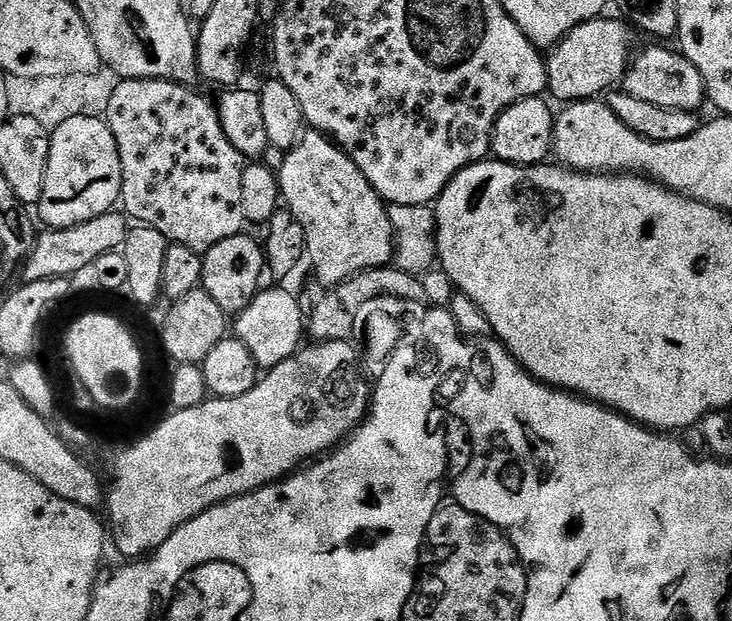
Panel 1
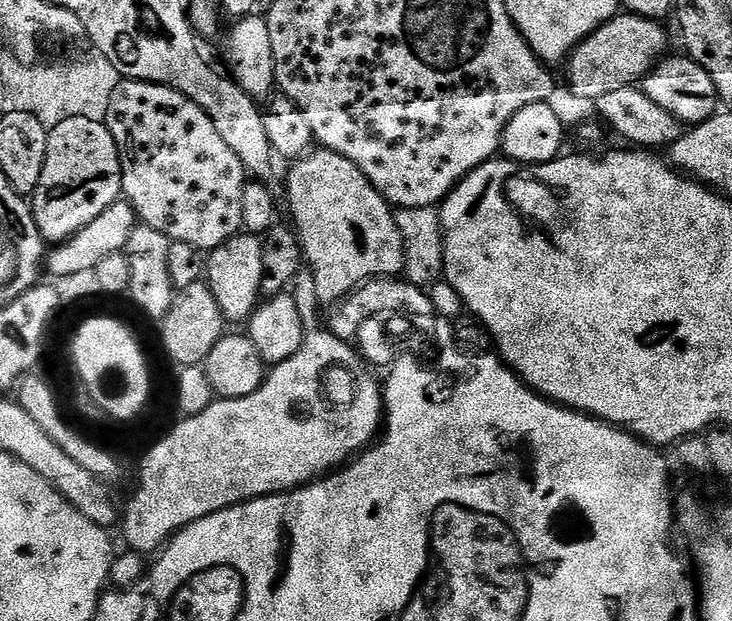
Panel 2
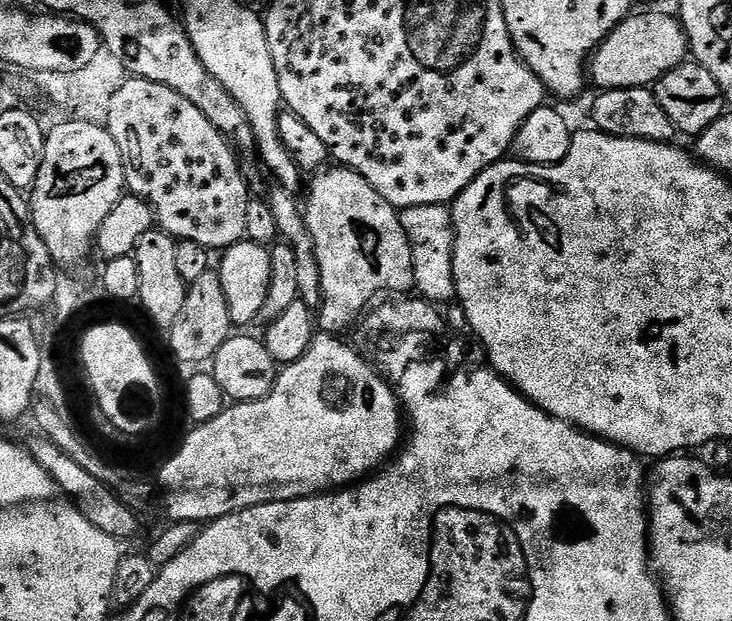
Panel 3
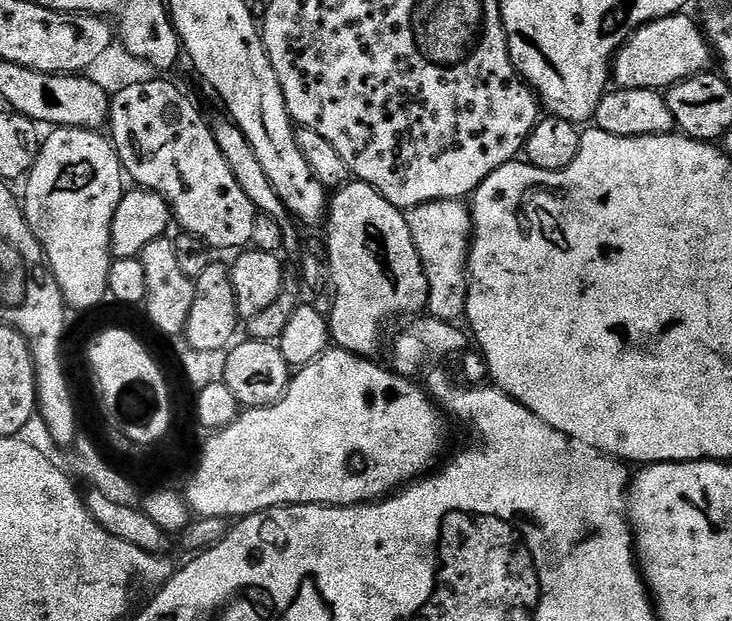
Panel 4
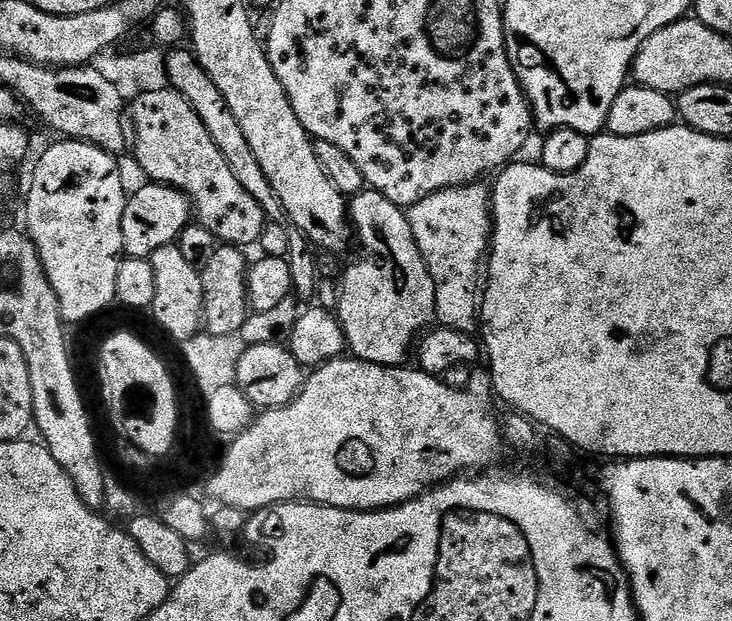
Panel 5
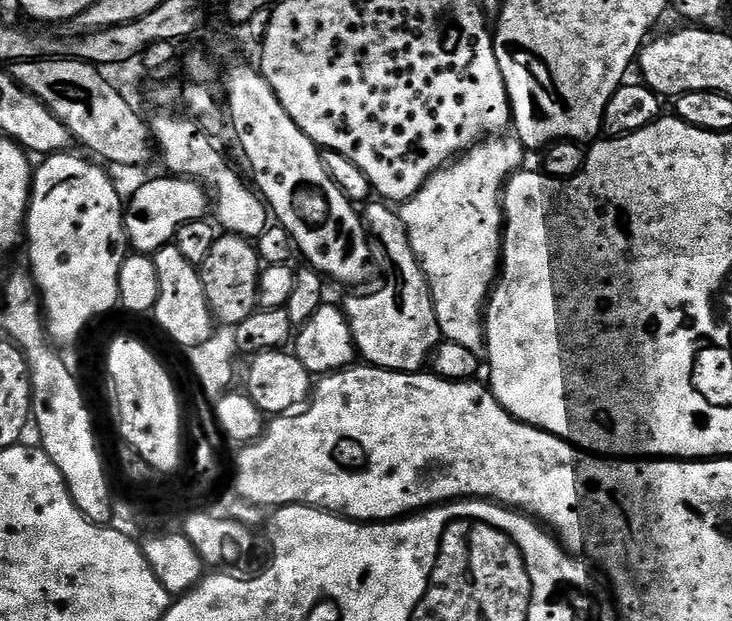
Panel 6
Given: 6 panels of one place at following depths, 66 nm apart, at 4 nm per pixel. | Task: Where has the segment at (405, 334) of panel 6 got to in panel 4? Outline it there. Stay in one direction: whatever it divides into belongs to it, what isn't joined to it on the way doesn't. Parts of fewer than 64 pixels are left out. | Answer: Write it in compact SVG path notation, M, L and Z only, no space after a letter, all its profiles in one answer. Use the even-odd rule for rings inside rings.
M353 179L341 188L335 189L331 193L328 211L326 213L326 225L328 224L328 256L326 255L326 280L332 283L332 309L327 309L326 319L328 322L328 334L331 343L337 348L344 348L348 352L355 352L361 358L371 357L372 351L380 344L380 327L383 326L384 320L388 320L391 316L400 316L403 312L407 314L420 314L428 307L428 279L424 274L424 267L420 261L418 250L414 246L414 238L410 234L410 226L408 225L408 217L399 208L395 208L389 200L382 198L382 194L378 190L374 190L374 186L364 184L360 180Z

